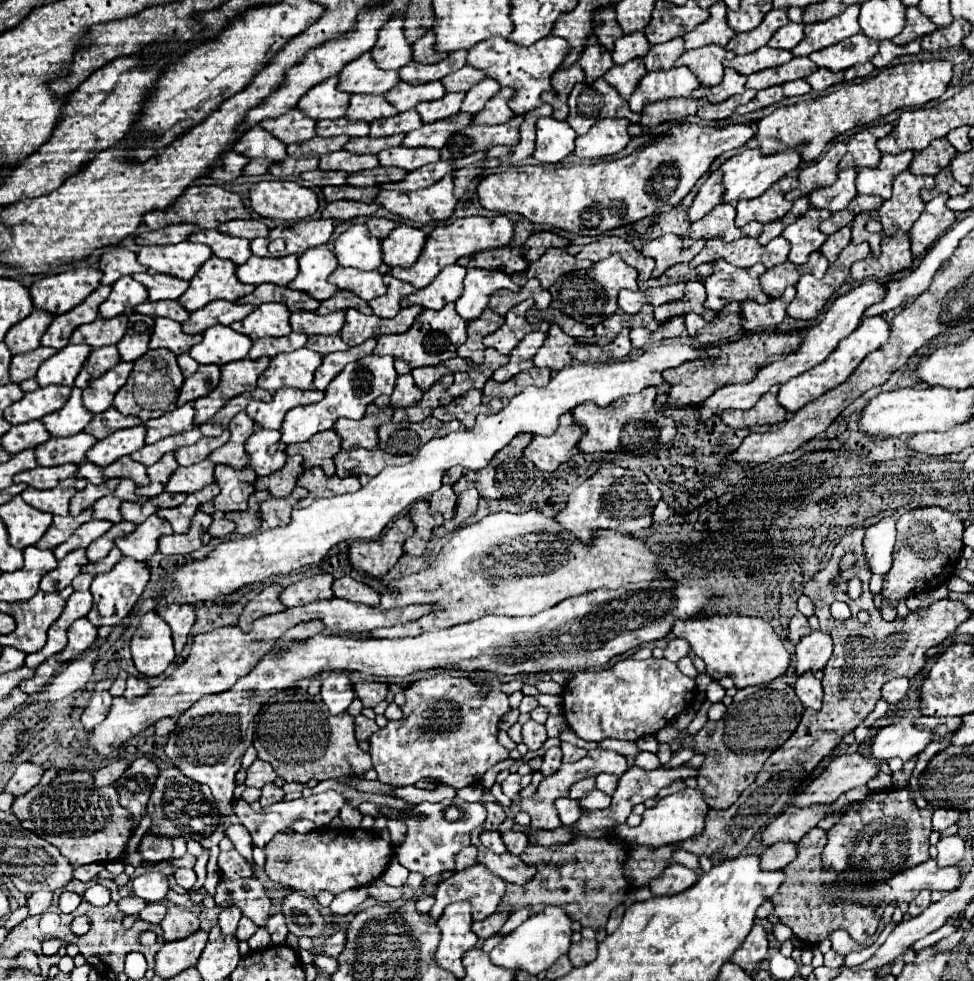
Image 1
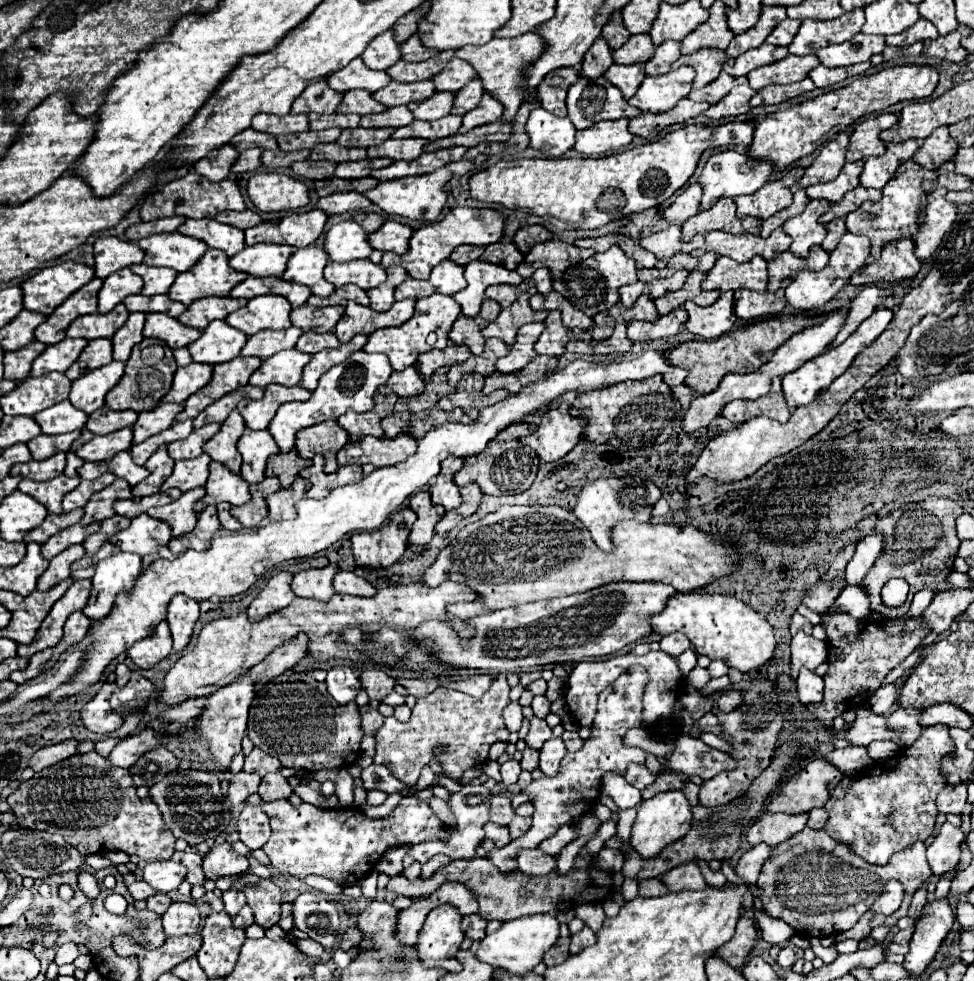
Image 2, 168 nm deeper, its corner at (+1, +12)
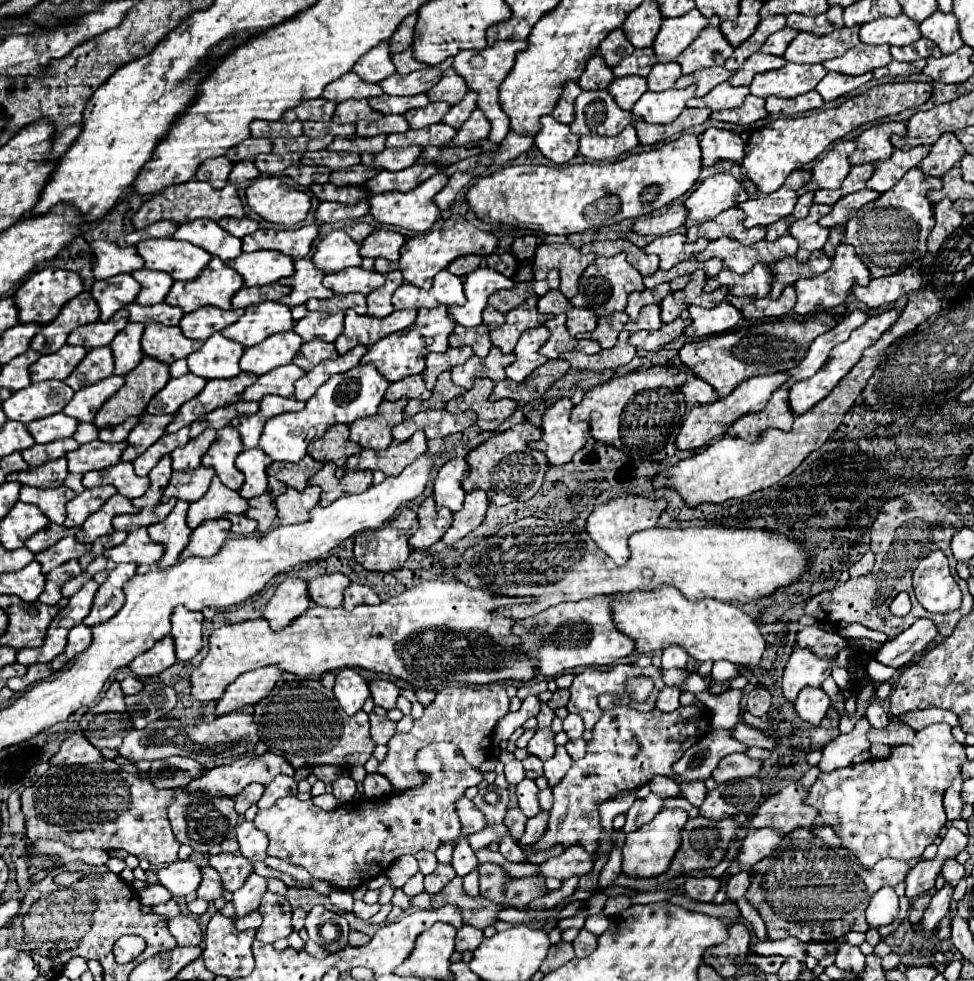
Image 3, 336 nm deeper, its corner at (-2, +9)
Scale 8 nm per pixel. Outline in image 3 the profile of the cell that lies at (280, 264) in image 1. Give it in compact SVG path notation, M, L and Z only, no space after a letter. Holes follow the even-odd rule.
M279 251L241 253L237 259L229 261L227 265L243 277L245 287L269 285L283 277L291 277L293 273L293 259Z

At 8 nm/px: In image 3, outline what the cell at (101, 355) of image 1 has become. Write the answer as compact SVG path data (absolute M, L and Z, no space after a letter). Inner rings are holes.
M99 347L85 355L77 369L65 379L65 383L73 391L79 391L79 379L83 379L83 385L93 385L109 375L113 375L113 353L109 347Z

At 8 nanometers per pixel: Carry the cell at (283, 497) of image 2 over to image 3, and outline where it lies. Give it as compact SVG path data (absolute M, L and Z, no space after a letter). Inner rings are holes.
M307 485L305 491L287 489L283 495L275 499L277 505L277 517L281 525L295 525L311 519L309 511L317 505L321 489L317 485Z

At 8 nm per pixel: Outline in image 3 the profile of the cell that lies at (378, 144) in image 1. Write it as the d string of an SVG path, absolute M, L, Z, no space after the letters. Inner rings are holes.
M377 135L377 137L337 137L333 143L327 147L329 151L347 151L347 153L379 153L385 149L385 137L387 135Z

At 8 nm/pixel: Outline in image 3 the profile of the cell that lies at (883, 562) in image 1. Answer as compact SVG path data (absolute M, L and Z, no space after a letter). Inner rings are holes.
M869 551L869 553L863 555L863 559L861 559L859 563L855 563L855 565L849 569L849 575L851 575L851 577L863 577L863 575L871 573L873 563L875 563L875 555Z

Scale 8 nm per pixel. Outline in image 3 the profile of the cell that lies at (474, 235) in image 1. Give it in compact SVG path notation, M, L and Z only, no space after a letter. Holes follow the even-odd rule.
M455 215L451 219L445 221L445 225L439 231L429 231L425 235L415 235L411 239L407 239L401 247L401 257L397 261L397 265L393 265L387 259L375 259L375 271L377 273L389 273L393 269L403 273L403 279L411 285L417 285L421 289L429 289L433 285L433 277L445 269L455 257L461 255L491 255L493 249L497 247L497 237L493 233L485 233L479 231L477 227L473 227L465 217Z

